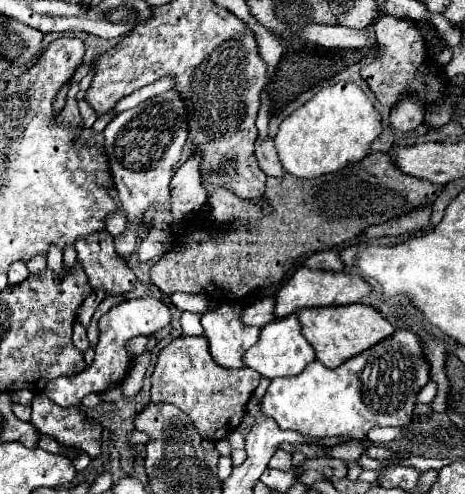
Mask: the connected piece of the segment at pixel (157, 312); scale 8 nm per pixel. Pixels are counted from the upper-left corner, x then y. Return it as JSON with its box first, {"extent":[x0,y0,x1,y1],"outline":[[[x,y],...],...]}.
{"extent":[45,298,171,408],"outline":[[[131,298],[131,300],[121,302],[119,306],[111,308],[107,314],[103,314],[99,320],[99,338],[91,366],[85,368],[83,372],[79,372],[77,376],[51,380],[45,388],[45,394],[55,404],[67,408],[67,406],[79,406],[83,396],[87,396],[91,392],[103,394],[109,386],[119,386],[125,380],[130,367],[127,342],[135,336],[151,336],[151,334],[159,332],[161,328],[165,328],[169,322],[171,322],[169,306],[157,298]]]}

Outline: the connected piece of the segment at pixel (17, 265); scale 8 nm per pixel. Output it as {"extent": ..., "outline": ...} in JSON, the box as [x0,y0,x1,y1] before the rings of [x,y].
{"extent":[7,262,29,286],"outline":[[[13,262],[13,264],[9,266],[7,276],[9,276],[9,284],[11,284],[11,286],[13,286],[13,284],[23,282],[23,278],[25,278],[25,276],[29,276],[27,264],[25,264],[25,262]]]}

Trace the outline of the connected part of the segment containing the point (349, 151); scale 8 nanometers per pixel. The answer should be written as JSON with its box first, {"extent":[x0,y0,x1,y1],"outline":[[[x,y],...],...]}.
{"extent":[275,82,381,178],"outline":[[[337,82],[315,94],[279,126],[275,148],[285,172],[297,178],[319,178],[359,162],[381,132],[381,114],[375,110],[367,94],[353,82]]]}

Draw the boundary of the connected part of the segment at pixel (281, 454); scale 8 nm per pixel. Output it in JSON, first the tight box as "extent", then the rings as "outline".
{"extent":[269,450,295,472],"outline":[[[277,450],[273,456],[271,456],[271,462],[269,462],[269,468],[275,468],[275,470],[289,470],[289,472],[295,472],[293,466],[291,466],[291,454],[285,452],[285,450]]]}

